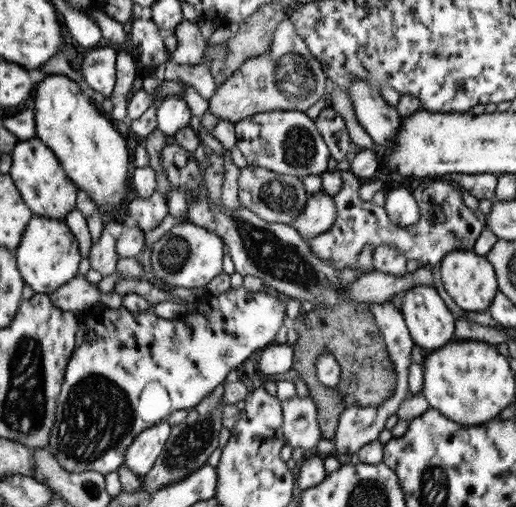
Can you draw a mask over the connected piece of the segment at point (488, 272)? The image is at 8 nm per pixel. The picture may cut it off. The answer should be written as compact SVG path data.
M457 250L444 255L439 264L439 277L447 295L463 311L485 312L498 292L494 269L484 256L473 251Z

